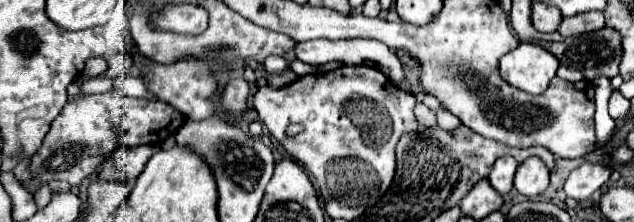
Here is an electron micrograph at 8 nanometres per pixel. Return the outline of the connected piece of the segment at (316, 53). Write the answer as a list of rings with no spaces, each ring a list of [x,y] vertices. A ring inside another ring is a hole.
[[[312,39],[298,43],[296,53],[304,63],[340,61],[344,65],[362,65],[366,59],[370,59],[380,67],[390,67],[394,81],[400,81],[404,77],[398,55],[376,39]]]

